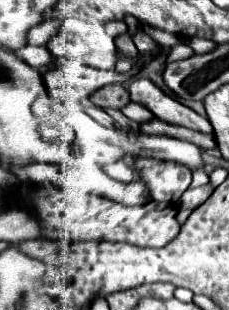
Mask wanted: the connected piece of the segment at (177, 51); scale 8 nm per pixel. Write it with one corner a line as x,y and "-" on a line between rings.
178,44
170,49
168,62
183,60
191,57
194,51
188,44

